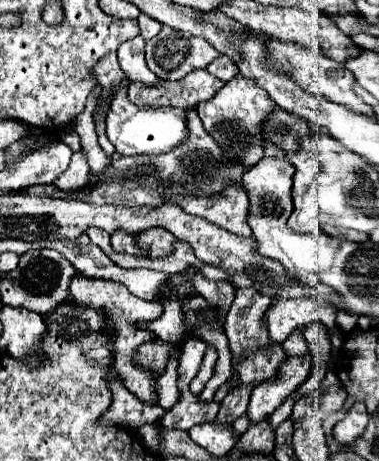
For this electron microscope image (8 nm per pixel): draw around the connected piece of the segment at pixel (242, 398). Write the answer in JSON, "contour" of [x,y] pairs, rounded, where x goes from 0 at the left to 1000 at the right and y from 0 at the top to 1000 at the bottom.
{"contour":[[[633,833],[623,842],[612,842],[596,863],[580,872],[580,894],[570,902],[575,915],[586,920],[617,920],[617,911],[628,902],[639,902],[649,894],[649,881],[654,881],[654,868],[660,868],[660,846],[670,837],[649,837],[649,833]]]}

